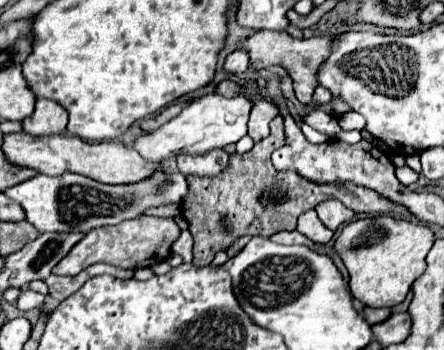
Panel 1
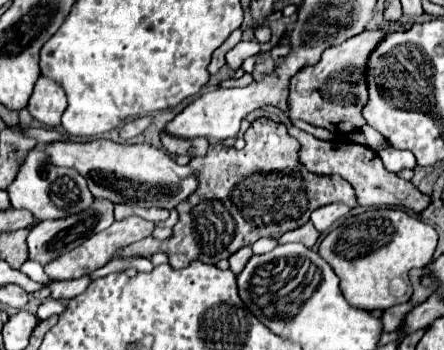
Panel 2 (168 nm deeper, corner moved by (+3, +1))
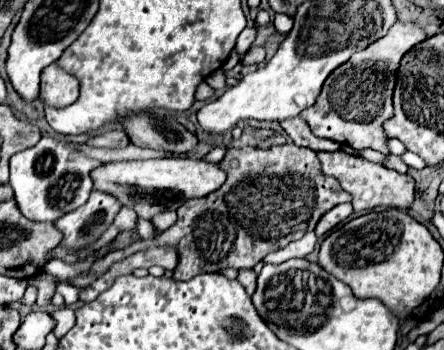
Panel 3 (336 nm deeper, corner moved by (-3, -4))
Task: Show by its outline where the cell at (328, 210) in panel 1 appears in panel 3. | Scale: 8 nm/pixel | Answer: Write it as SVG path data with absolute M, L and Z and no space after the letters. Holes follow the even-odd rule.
M339 204L335 208L331 208L327 214L323 214L323 218L317 222L315 234L321 238L325 232L329 232L331 228L335 228L339 222L347 220L353 214L353 206L351 204Z

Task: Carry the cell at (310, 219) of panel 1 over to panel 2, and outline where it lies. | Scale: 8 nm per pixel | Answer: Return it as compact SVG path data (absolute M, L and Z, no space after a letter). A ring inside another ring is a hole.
M305 223L303 227L297 227L293 231L287 231L279 241L281 243L289 243L289 241L297 241L297 243L303 243L305 247L313 247L319 239L319 231L313 227L313 223Z

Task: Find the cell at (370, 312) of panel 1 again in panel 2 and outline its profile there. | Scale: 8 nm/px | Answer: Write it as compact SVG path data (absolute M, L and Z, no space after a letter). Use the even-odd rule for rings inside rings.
M409 303L393 305L393 307L385 309L385 311L383 311L383 315L381 315L383 331L397 331L397 329L399 329L399 325L401 325L401 321L403 321L403 317L405 317L405 313L407 313L407 311L411 311L411 309L413 309L413 305L409 305Z

